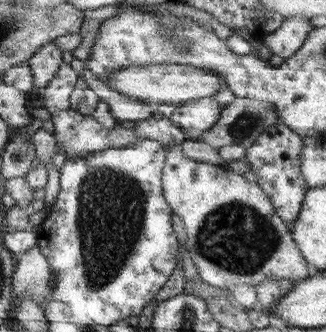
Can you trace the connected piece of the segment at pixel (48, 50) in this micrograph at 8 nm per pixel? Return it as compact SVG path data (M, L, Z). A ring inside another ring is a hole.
M55 40L43 46L30 60L32 72L34 73L34 84L39 93L46 89L59 74L64 58L62 50L57 47Z

